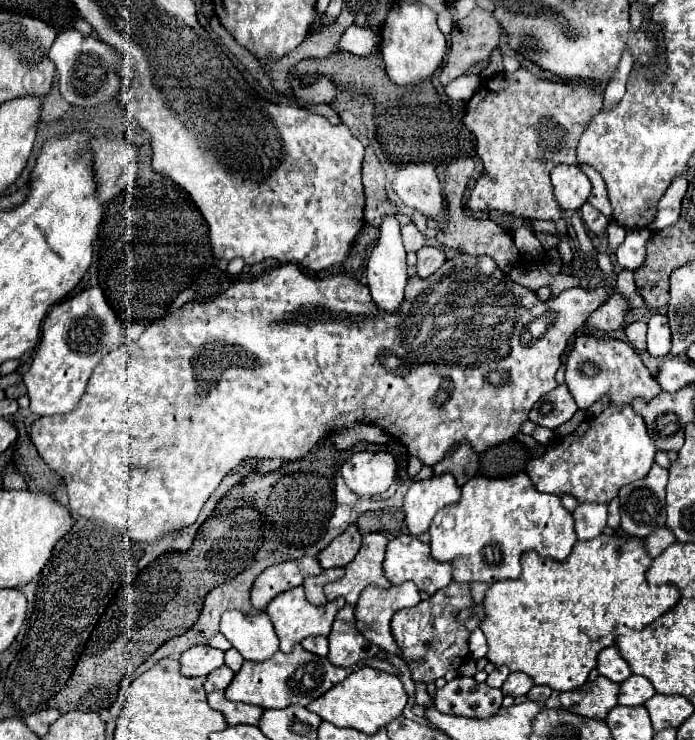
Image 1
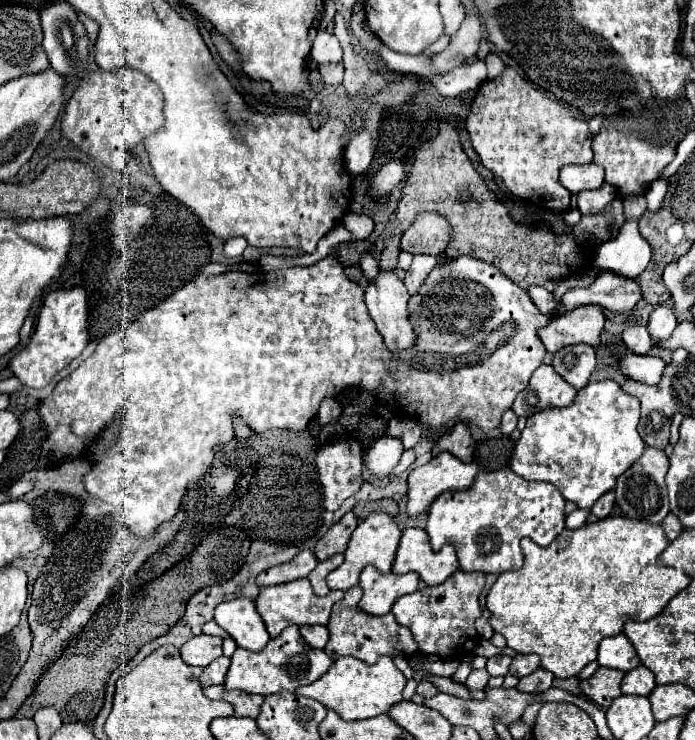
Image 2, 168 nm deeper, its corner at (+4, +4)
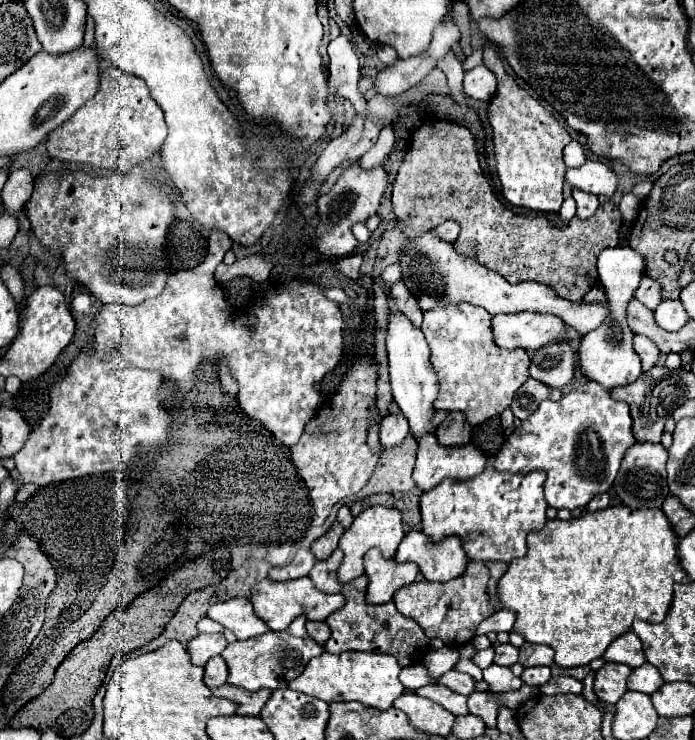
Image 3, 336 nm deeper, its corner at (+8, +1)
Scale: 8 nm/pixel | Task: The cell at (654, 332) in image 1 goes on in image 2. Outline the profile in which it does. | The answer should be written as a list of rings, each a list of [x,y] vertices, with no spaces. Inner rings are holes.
[[[660,304],[652,310],[650,320],[648,320],[648,332],[650,332],[654,342],[666,340],[668,334],[672,334],[676,326],[678,326],[678,318],[676,318],[676,312],[670,306]]]

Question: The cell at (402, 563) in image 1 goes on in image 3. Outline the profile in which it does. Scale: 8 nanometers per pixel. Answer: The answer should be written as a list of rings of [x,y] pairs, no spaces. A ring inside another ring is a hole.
[[[422,531],[406,533],[394,559],[398,563],[416,563],[426,581],[438,583],[462,575],[468,565],[468,557],[464,557],[460,537],[448,537],[446,541],[434,543],[428,541]]]

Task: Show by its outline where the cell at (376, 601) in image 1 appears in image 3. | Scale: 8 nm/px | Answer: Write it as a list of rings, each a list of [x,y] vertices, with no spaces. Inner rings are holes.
[[[370,549],[364,555],[364,573],[368,577],[366,603],[382,605],[392,601],[394,593],[416,579],[418,565],[416,563],[396,563],[394,559],[384,559],[378,549]]]

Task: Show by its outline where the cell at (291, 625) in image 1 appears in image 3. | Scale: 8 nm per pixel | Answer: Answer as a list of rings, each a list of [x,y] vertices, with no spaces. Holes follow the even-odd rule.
[[[308,577],[296,579],[296,581],[282,581],[282,583],[262,579],[260,583],[256,583],[252,587],[250,601],[254,605],[254,613],[268,625],[270,631],[286,629],[290,625],[290,621],[294,621],[300,615],[304,615],[310,621],[324,621],[330,613],[334,613],[340,607],[344,607],[342,593],[338,593],[338,595],[324,595],[312,585],[312,581]]]

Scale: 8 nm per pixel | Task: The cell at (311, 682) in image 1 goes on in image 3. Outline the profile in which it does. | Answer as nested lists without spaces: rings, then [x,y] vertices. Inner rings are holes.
[[[296,617],[296,621],[290,623],[284,631],[268,631],[260,637],[248,639],[248,641],[236,641],[228,645],[222,651],[222,657],[230,669],[228,683],[248,689],[248,691],[260,691],[260,689],[282,689],[288,687],[292,679],[296,679],[308,665],[310,659],[324,653],[322,645],[316,645],[304,629],[306,617]]]

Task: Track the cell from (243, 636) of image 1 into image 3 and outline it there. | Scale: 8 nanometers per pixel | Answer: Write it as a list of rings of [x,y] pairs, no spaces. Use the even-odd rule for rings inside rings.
[[[234,597],[216,603],[208,609],[208,617],[220,623],[224,629],[230,629],[236,635],[236,639],[242,641],[268,633],[268,627],[254,615],[248,597]]]

